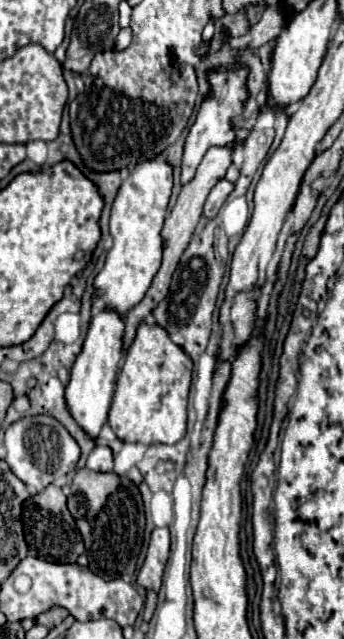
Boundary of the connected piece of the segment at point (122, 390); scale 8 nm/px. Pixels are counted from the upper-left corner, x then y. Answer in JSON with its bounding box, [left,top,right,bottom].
[109,324,193,444]

